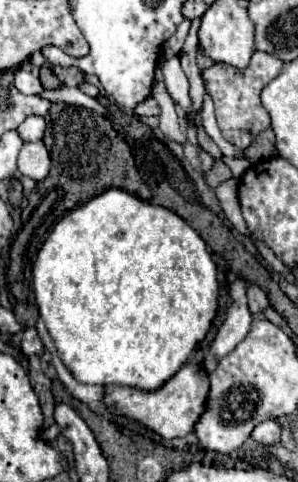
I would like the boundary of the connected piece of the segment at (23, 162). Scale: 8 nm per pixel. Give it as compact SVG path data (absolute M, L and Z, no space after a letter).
M42 142L24 144L18 156L18 170L36 182L44 180L50 172L50 154L46 146Z

